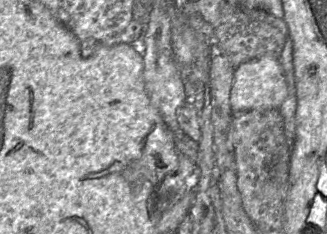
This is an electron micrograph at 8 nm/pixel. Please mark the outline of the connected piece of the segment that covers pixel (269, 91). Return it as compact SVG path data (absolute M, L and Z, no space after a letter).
M262 57L239 65L234 70L234 80L230 93L233 114L258 110L278 109L288 96L288 86L279 59Z

